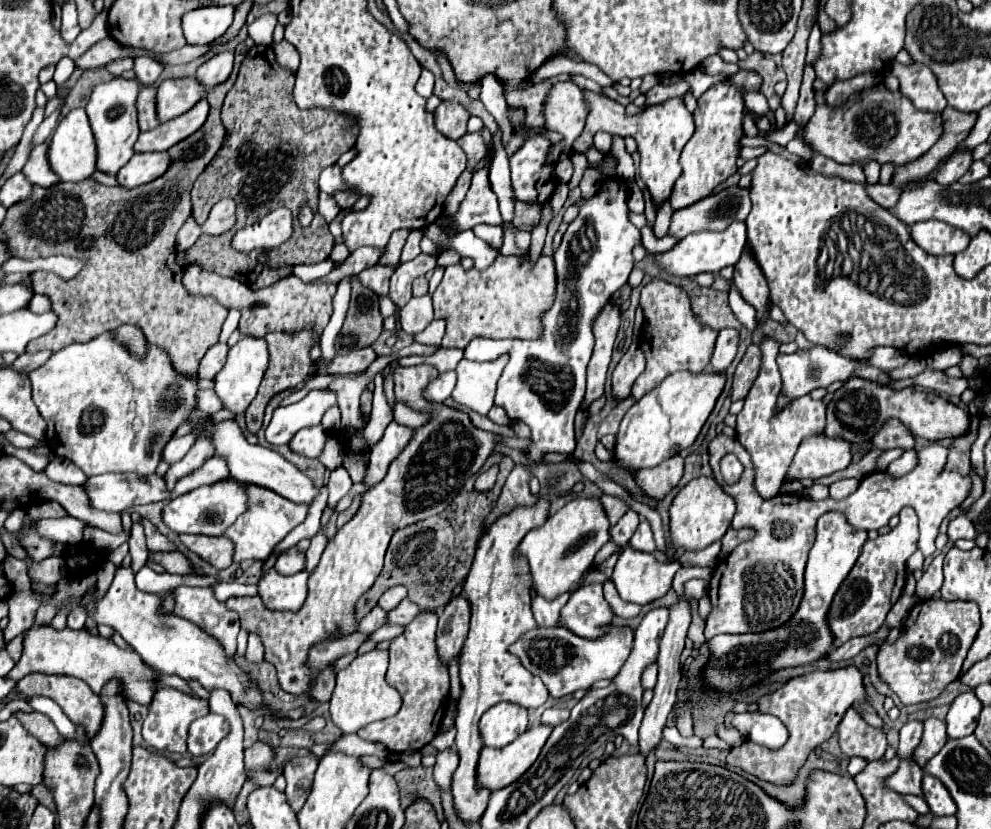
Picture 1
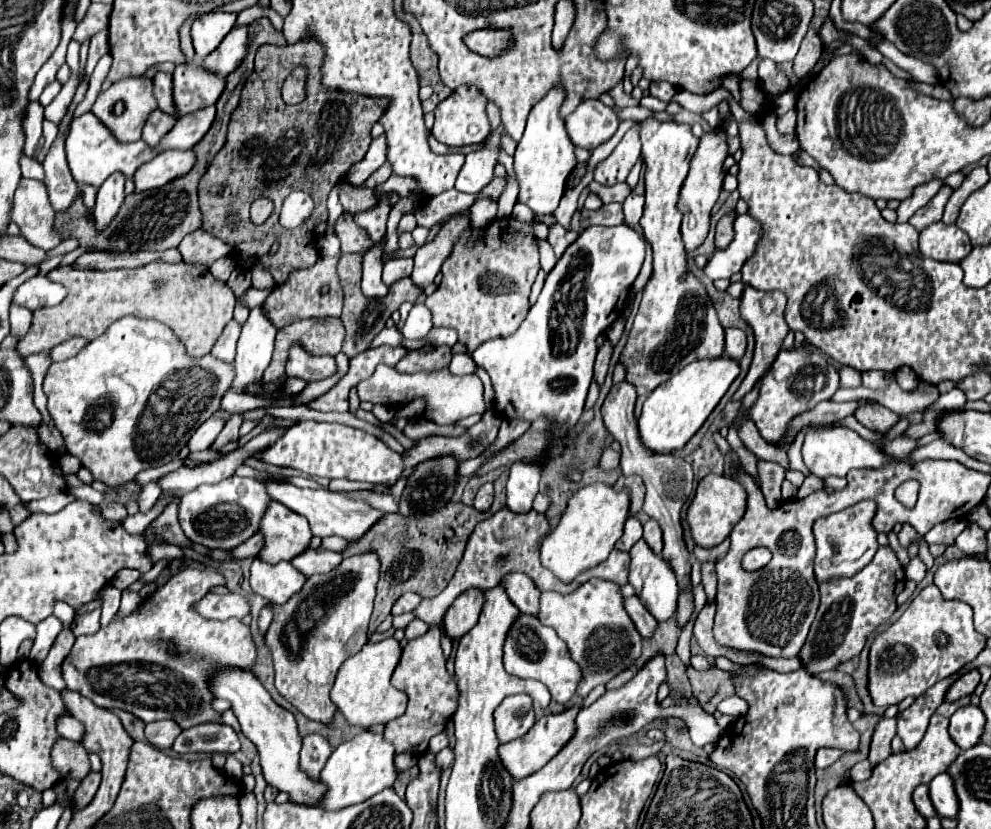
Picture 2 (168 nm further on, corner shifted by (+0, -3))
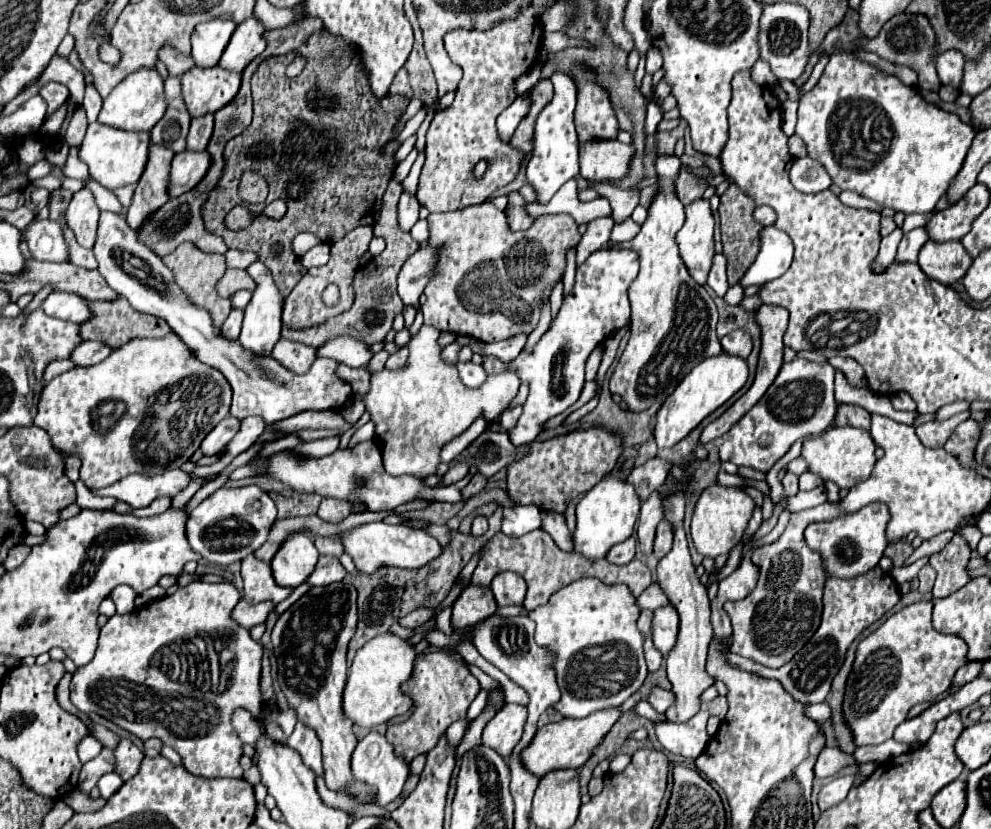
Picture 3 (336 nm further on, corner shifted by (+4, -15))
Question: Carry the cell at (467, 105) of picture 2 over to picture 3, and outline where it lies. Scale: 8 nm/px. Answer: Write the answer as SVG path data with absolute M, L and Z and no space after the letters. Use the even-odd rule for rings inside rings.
M526 7L514 19L498 21L488 31L478 29L452 29L444 35L444 47L454 63L464 71L464 77L456 89L454 103L438 111L426 133L426 161L420 173L416 199L430 213L464 209L484 203L488 195L512 183L522 167L524 153L510 147L498 137L496 117L516 99L516 79L528 73L542 49L542 25L540 15L546 7ZM478 161L488 161L494 167L504 165L504 171L486 171L482 179L474 179L472 171Z

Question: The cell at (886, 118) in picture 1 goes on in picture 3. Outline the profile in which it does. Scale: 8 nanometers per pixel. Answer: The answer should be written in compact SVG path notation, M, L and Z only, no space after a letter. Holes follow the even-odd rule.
M836 41L820 81L800 99L796 135L806 143L808 155L830 171L830 177L838 187L856 191L894 211L930 213L962 169L974 139L974 129L962 123L958 115L926 103L916 87L908 87L896 75L860 61L852 51L842 47L842 41Z

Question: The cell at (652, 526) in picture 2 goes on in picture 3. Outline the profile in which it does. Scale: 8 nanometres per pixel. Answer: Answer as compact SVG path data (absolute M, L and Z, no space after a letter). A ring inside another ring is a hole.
M664 519L658 525L658 533L656 533L656 541L654 541L654 555L658 559L662 559L670 551L672 541L674 541L674 527L670 527L670 521Z

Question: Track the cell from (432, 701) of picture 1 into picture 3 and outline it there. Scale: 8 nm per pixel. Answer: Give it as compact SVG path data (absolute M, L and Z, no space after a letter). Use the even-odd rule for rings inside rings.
M428 651L418 655L414 665L414 675L402 687L414 701L414 709L406 721L400 725L390 725L386 731L386 739L396 745L396 753L406 761L412 761L416 755L428 753L438 743L440 735L458 719L466 717L466 711L474 697L480 691L478 679L470 673L468 665L456 661L450 653L444 651Z

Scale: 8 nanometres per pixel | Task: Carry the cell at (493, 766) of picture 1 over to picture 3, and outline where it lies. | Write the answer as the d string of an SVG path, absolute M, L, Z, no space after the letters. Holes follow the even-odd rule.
M610 707L594 711L584 719L562 719L558 723L548 723L540 727L534 741L522 751L522 759L528 771L532 771L538 777L544 777L546 773L556 769L580 769L594 755L594 751L598 749L606 733L612 729L612 725L620 719L620 715L622 715L620 707L618 709Z

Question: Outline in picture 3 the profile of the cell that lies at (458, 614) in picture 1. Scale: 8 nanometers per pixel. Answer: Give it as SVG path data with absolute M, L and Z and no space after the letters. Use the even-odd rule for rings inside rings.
M468 585L452 607L452 625L454 627L468 627L484 621L488 615L496 611L496 599L490 587L474 587Z

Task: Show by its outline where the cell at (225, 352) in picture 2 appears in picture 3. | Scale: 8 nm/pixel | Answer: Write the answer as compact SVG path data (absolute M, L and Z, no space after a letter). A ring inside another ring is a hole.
M232 309L232 313L228 315L228 319L224 321L222 333L224 333L228 339L238 339L238 335L240 335L240 325L242 325L242 315L244 315L244 311Z

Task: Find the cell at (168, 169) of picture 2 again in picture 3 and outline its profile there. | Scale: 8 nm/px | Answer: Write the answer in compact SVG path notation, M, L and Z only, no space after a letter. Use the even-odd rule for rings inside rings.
M182 151L172 159L170 171L170 197L180 197L182 193L194 189L210 169L210 153L208 151Z

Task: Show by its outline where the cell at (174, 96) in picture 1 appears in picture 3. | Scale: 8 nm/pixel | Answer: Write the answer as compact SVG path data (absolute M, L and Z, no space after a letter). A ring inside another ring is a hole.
M222 67L190 69L182 75L182 95L192 117L216 113L228 105L240 87L242 73L226 71Z

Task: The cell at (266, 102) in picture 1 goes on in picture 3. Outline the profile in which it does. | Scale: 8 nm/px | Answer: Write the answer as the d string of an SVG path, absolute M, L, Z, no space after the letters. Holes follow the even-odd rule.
M326 29L310 35L306 45L296 53L268 57L254 73L254 119L242 135L228 141L224 149L224 175L202 211L206 229L220 235L230 249L252 249L258 253L260 261L272 271L284 297L306 273L300 259L292 253L292 239L298 233L310 231L320 241L332 243L358 225L376 223L382 195L396 169L394 155L384 155L382 149L398 137L394 127L410 103L404 95L388 93L382 99L372 95L366 75L362 75L362 67L358 67L358 59L354 59L354 51ZM296 53L306 57L308 63L298 77L288 79L284 71ZM318 87L336 97L338 103L334 111L314 109L304 101L306 93ZM246 169L256 169L268 181L270 193L264 203L250 205L240 201L238 183ZM274 199L286 201L288 213L284 219L274 221L260 215L250 227L238 233L224 227L224 217L232 207L246 205L250 211L260 213ZM338 223L342 223L342 227ZM274 243L282 247L280 253L272 251Z

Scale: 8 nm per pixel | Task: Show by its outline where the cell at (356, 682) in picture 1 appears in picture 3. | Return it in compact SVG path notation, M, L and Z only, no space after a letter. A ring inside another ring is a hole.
M382 633L356 651L350 667L348 683L344 689L344 713L362 727L376 727L392 717L406 715L412 707L412 699L402 691L402 685L410 679L416 651L414 645L400 639L394 633Z

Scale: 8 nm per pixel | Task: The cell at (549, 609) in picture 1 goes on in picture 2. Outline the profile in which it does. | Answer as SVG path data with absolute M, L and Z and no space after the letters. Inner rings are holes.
M510 573L506 575L506 579L502 579L508 597L512 599L512 603L526 615L538 615L538 607L540 607L540 597L542 591L536 587L536 583L522 573Z

